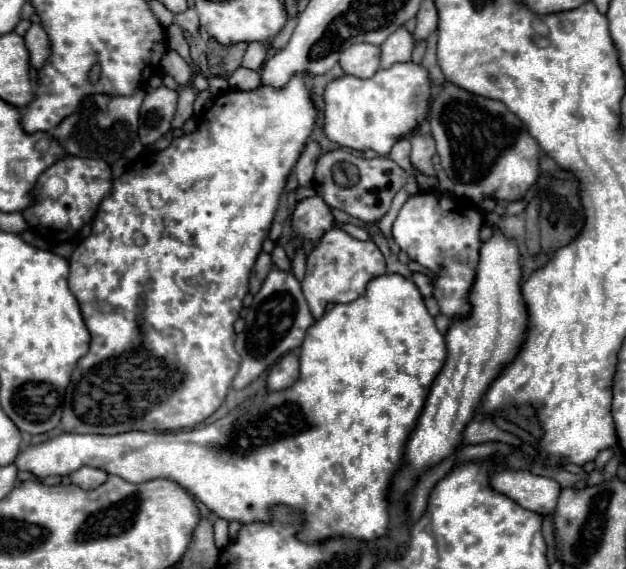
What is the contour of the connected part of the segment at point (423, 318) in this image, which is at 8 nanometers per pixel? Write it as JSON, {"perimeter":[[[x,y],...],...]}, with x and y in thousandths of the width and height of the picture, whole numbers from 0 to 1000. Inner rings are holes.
{"perimeter":[[[613,482],[588,499],[581,520],[556,534],[537,534],[492,580],[479,619],[479,664],[460,685],[412,689],[383,707],[358,735],[307,756],[211,756],[185,766],[96,763],[35,791],[26,819],[61,840],[109,837],[128,819],[160,822],[211,851],[268,840],[310,868],[342,907],[361,917],[431,917],[431,896],[454,886],[482,907],[482,924],[473,938],[482,953],[511,956],[527,946],[591,953],[620,935],[626,844],[645,815],[649,777],[665,752],[684,685],[706,650],[709,629],[709,591],[700,583],[661,496],[639,482]],[[390,780],[403,780],[393,798]]]}

